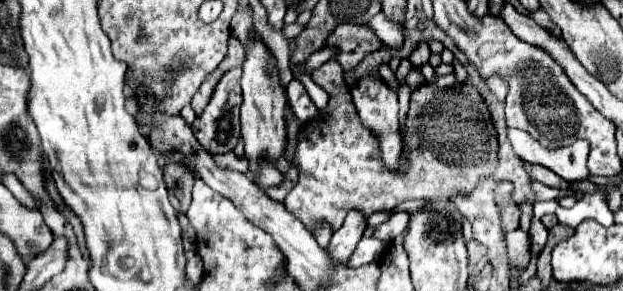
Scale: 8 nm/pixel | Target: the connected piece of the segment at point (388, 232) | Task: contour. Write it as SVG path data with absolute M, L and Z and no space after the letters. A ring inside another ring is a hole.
M396 212L388 222L384 222L384 224L378 226L378 230L374 232L374 238L382 238L386 242L394 240L394 236L398 236L398 234L404 232L404 228L408 224L408 218L410 218L408 212Z

